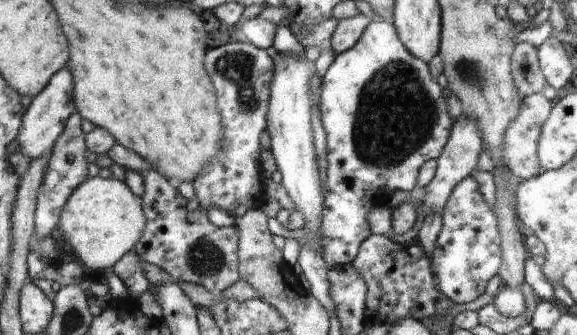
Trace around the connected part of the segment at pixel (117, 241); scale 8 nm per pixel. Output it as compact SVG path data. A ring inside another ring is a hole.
M95 176L85 180L61 212L57 235L78 252L90 271L113 268L128 252L134 250L146 226L143 204L125 182L114 177Z

